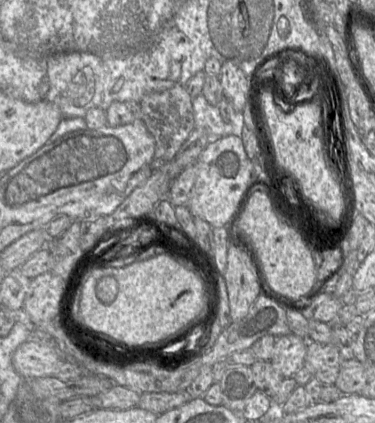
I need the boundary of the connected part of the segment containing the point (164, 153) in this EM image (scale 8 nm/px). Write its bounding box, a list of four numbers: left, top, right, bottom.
[138,85,194,169]

